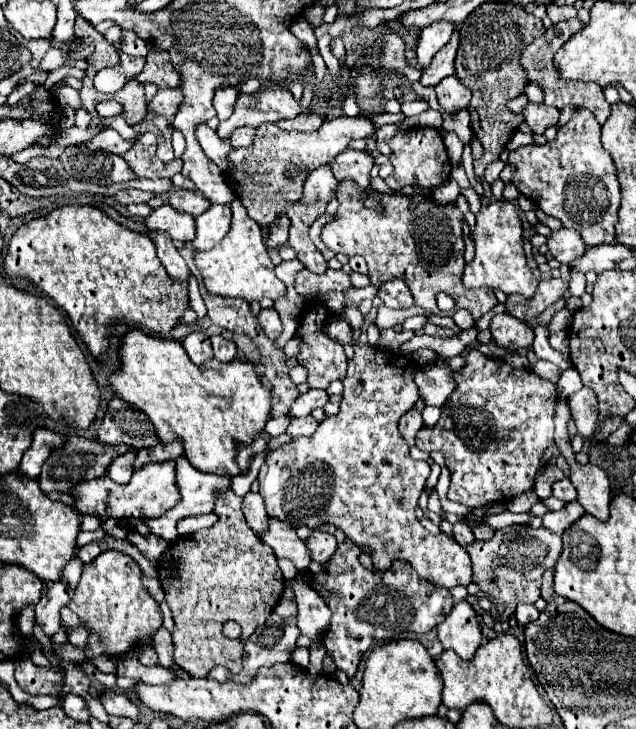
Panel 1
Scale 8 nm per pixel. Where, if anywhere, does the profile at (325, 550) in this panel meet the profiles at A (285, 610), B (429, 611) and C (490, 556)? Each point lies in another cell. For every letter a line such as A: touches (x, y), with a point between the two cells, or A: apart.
A: apart
B: touches (332, 555)
C: apart

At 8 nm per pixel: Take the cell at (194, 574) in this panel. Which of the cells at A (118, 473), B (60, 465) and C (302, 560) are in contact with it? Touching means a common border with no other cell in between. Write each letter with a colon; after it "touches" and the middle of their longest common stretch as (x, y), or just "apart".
A: apart
B: apart
C: touches (268, 546)

